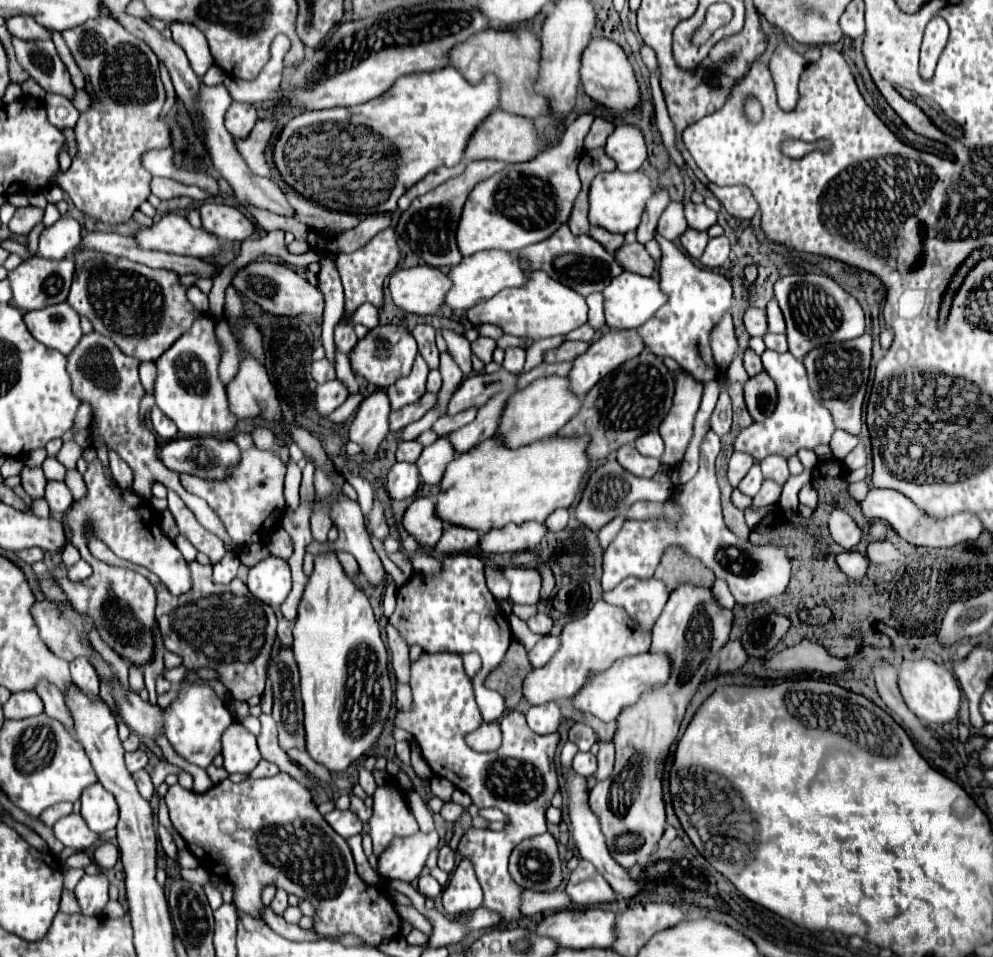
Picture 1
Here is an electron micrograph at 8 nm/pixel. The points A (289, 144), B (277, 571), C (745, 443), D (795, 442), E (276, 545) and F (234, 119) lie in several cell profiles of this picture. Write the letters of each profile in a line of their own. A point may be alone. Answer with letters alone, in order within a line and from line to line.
A
B
C D
E
F

